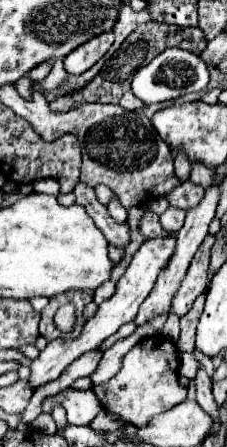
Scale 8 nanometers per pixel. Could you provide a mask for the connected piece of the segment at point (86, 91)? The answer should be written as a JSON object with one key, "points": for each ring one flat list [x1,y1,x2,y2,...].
{"points":[[146,22,140,24,118,48,118,52,106,60,104,68,100,70,100,74,90,80,86,84,86,88,80,90,80,100,82,102,102,102,102,104,118,104,126,110,140,110,146,104,142,104,142,100,138,100,130,88,130,82,136,74,136,70,140,70,142,66,146,66,150,60,154,60,160,52,164,52,170,46,178,46,182,50,188,50,192,54,200,54,206,48,206,38,202,34,200,28,184,28,182,32,178,32,178,28,170,28,168,24,154,24,154,22]]}

